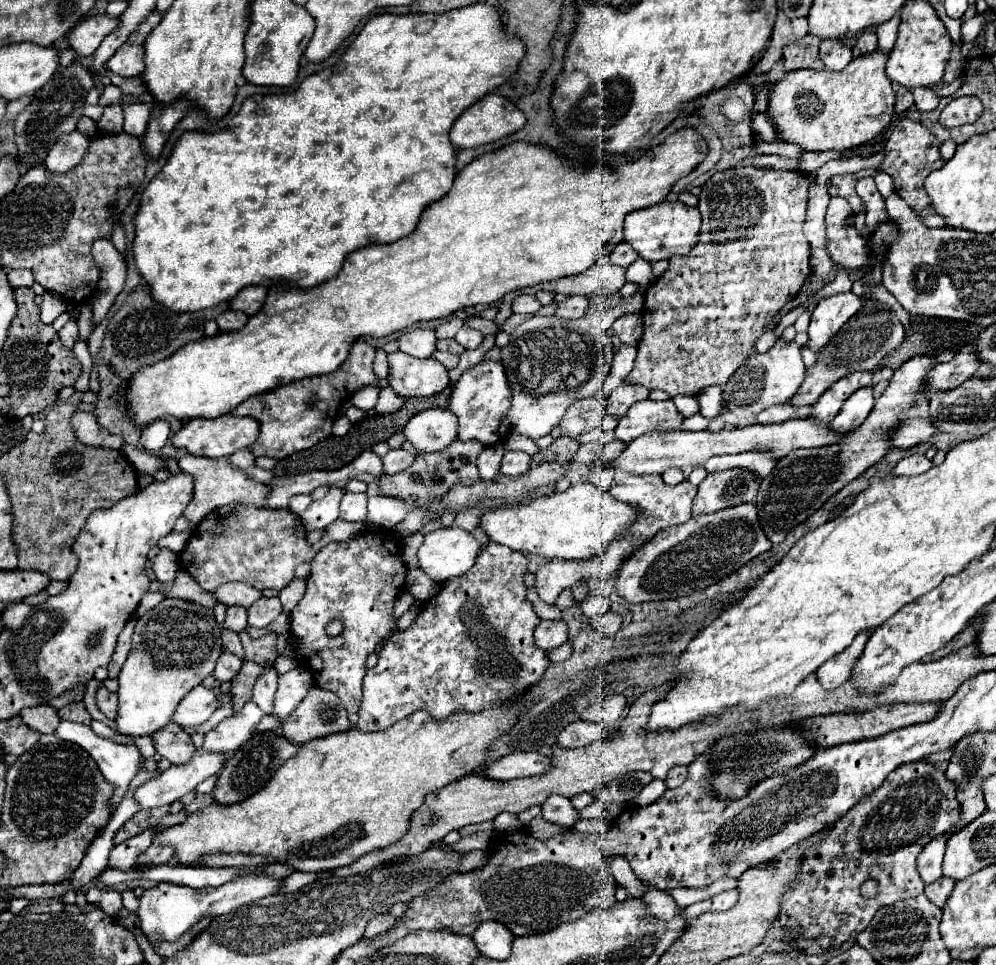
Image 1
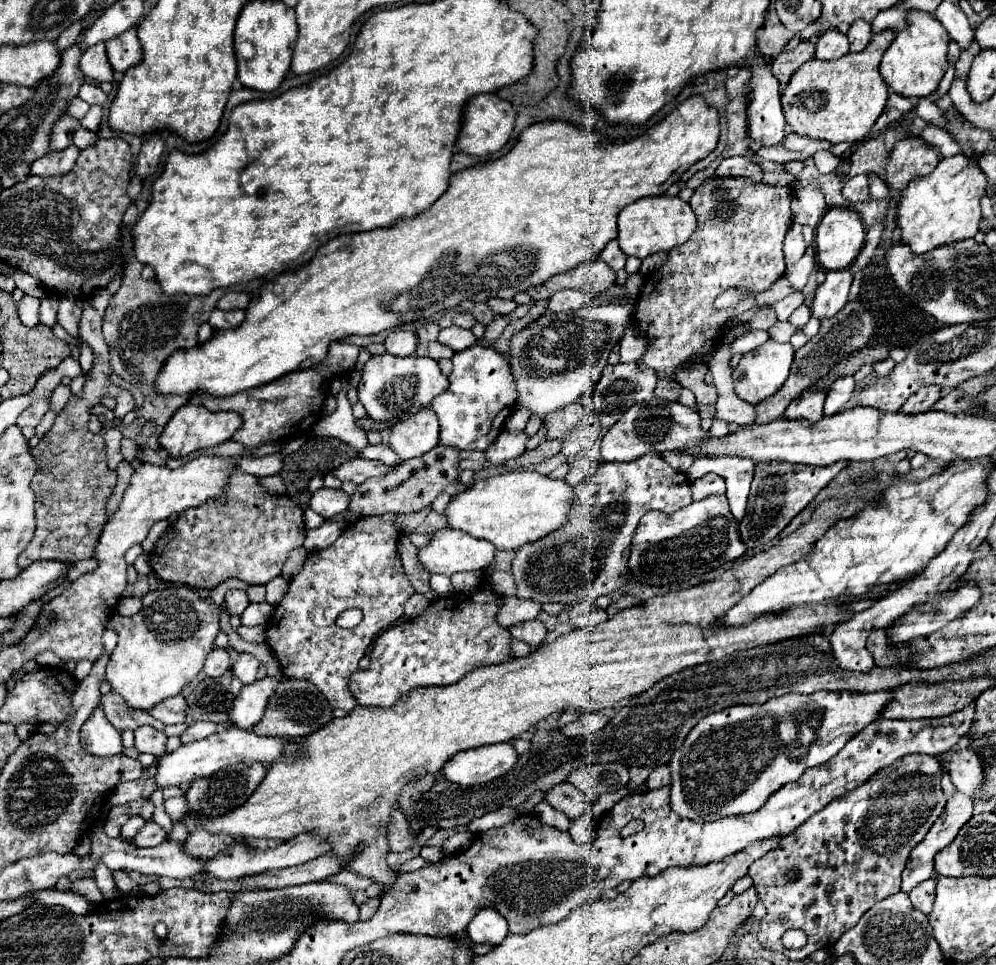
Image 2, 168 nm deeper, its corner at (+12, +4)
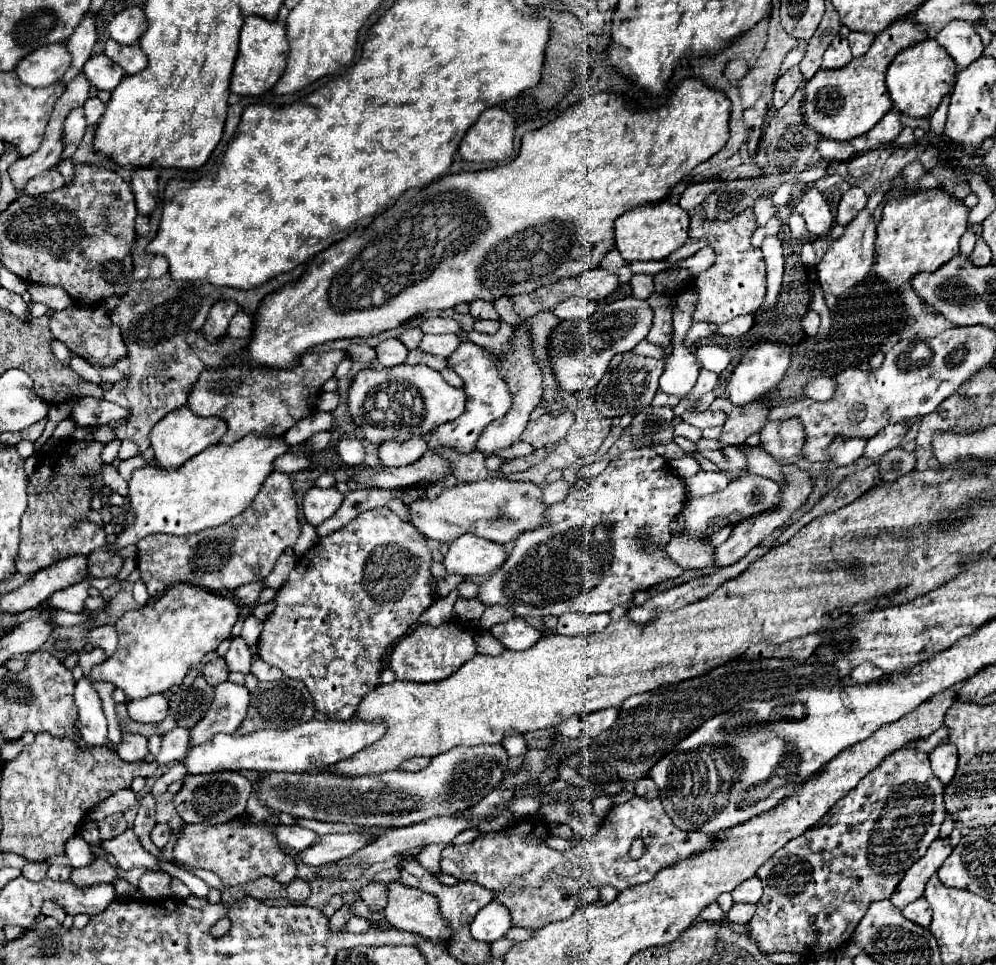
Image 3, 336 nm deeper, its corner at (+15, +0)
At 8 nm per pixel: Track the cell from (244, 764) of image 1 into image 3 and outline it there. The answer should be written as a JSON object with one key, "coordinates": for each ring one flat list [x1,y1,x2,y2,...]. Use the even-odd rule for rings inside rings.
{"coordinates":[[219,771,219,773,209,773,205,777,187,775,183,779,181,791,173,799,173,805,185,823,219,825,223,821,231,821,235,817,241,817,241,813,245,813,245,805,251,791,253,791,251,781,237,771]]}

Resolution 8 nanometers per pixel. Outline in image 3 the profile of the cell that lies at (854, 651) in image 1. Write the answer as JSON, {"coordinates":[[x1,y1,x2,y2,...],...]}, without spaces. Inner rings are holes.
{"coordinates":[[861,663,859,667,853,669,851,679,853,679,855,683,871,683,871,681,881,679,883,675,885,675,885,671,879,669,877,665,873,665,873,663]]}

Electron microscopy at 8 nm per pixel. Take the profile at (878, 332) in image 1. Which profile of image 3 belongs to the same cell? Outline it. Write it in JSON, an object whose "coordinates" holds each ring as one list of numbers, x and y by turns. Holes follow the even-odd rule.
{"coordinates":[[715,399,711,407,723,409,727,413,723,433,719,435,719,441,725,441,727,445,741,445,749,435,759,433,767,423,769,413,769,407,765,407,759,401,735,407,729,399]]}

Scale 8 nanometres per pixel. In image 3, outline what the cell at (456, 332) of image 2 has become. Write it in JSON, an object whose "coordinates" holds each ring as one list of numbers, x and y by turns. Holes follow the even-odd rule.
{"coordinates":[[423,335,419,349,429,353,429,355,449,357,457,349,459,343,461,341,457,335]]}

